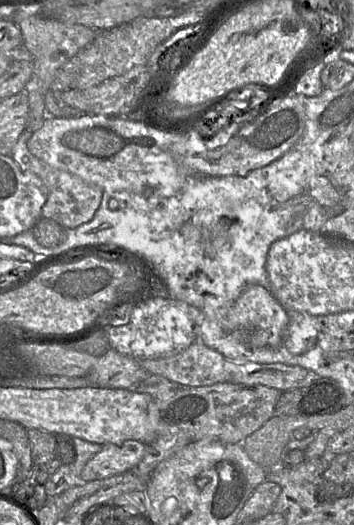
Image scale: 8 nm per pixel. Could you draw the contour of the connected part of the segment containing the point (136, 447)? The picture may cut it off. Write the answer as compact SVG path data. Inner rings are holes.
M127 440L121 444L102 445L101 450L82 469L81 479L87 482L128 472L141 461L145 453L145 448L145 443L136 440Z

